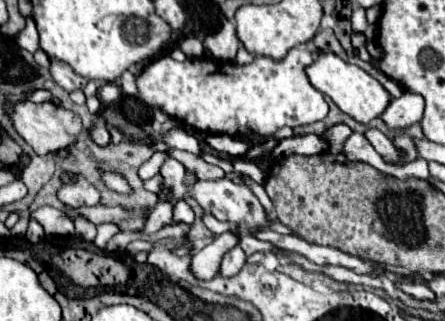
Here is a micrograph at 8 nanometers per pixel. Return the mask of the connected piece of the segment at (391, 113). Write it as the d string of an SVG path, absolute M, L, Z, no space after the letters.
M404 92L400 98L394 98L388 108L382 112L382 120L390 130L404 130L412 124L418 124L424 116L424 100L418 94Z

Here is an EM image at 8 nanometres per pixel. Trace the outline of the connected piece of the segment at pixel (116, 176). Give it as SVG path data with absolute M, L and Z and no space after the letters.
M104 170L104 172L100 172L100 178L102 178L102 182L106 184L108 190L118 192L118 194L132 194L132 188L130 188L128 180L120 172Z

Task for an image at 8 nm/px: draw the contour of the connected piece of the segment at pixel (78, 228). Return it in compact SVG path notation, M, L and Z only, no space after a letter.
M81 216L78 217L75 222L75 234L85 241L92 242L96 236L97 228Z

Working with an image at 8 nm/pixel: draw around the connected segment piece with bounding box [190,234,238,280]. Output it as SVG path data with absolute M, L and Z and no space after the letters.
M232 234L216 236L208 246L204 246L200 252L196 252L196 256L192 256L192 262L190 262L192 274L200 280L212 280L220 272L220 262L224 254L232 250L232 246L236 244L238 244L238 238Z

